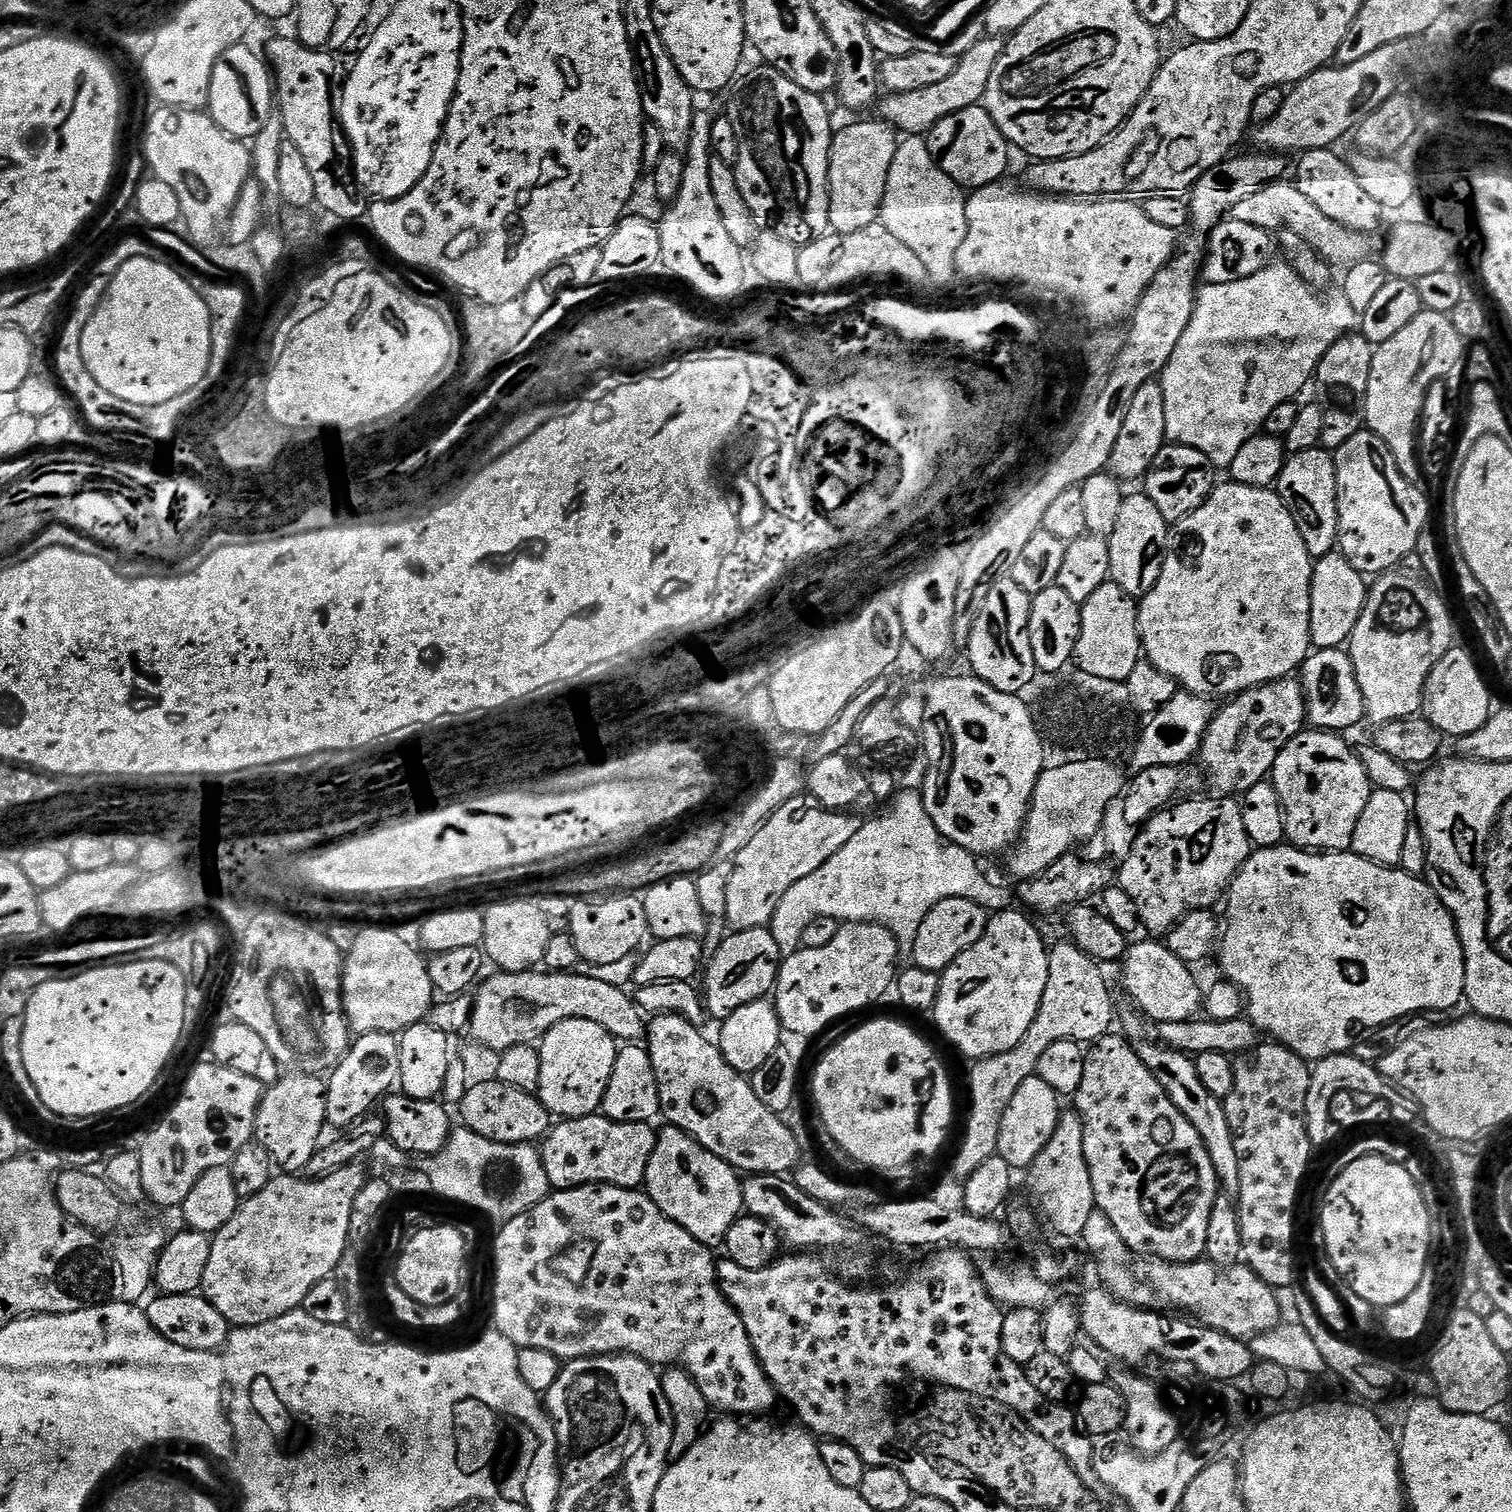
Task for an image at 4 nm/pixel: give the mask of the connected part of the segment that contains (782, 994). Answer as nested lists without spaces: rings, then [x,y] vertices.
[[[848,922],[840,927],[838,934],[834,934],[834,938],[826,946],[821,946],[818,950],[801,947],[794,955],[783,957],[774,989],[774,1003],[781,1029],[785,1033],[793,1032],[796,1036],[816,1036],[835,1020],[870,1007],[875,1000],[880,1000],[887,992],[893,991],[898,975],[896,959],[901,959],[901,956],[900,944],[894,934],[890,934],[890,930],[880,924]]]

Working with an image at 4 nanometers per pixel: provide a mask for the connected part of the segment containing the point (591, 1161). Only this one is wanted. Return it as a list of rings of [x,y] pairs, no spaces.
[[[593,1114],[591,1116],[583,1116],[577,1120],[561,1119],[557,1124],[560,1125],[558,1125],[557,1128],[555,1125],[555,1127],[553,1127],[551,1131],[549,1131],[547,1135],[543,1137],[542,1147],[540,1148],[540,1157],[546,1166],[546,1178],[548,1179],[549,1185],[551,1185],[553,1189],[563,1190],[565,1188],[580,1188],[584,1184],[612,1184],[616,1188],[630,1188],[636,1190],[644,1184],[644,1175],[650,1166],[650,1158],[654,1154],[654,1146],[656,1145],[656,1137],[658,1135],[657,1129],[652,1129],[653,1125],[651,1123],[623,1124],[622,1122],[614,1122],[603,1114]]]

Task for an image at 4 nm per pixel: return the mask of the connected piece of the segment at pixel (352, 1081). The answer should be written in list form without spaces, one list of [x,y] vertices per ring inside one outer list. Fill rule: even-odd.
[[[371,1032],[359,1035],[349,1047],[347,1054],[338,1067],[334,1068],[326,1082],[327,1120],[331,1127],[347,1129],[360,1122],[375,1103],[376,1105],[399,1083],[401,1062],[399,1056],[399,1039],[388,1032]]]

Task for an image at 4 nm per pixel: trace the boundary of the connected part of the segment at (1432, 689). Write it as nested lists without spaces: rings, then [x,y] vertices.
[[[1453,646],[1441,658],[1438,666],[1430,670],[1424,687],[1422,716],[1435,726],[1445,737],[1459,738],[1482,730],[1488,717],[1494,711],[1492,696],[1488,693],[1488,684],[1476,665],[1476,660],[1464,648]]]

